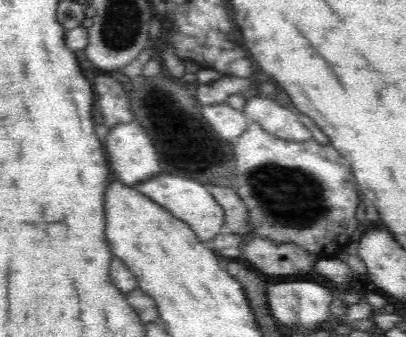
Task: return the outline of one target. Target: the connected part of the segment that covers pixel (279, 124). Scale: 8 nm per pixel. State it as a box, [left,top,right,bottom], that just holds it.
[244,97,311,141]

